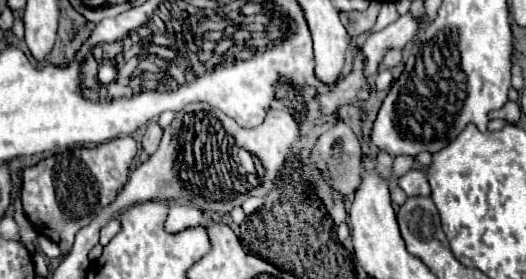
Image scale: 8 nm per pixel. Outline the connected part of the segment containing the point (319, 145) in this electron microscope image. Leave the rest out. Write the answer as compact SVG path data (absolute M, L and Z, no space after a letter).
M338 121L330 131L326 131L313 148L309 161L302 164L302 171L308 177L308 183L314 184L313 171L318 171L323 179L326 179L334 189L338 189L344 197L352 195L358 185L360 185L360 159L362 159L362 149L356 133L342 121Z

